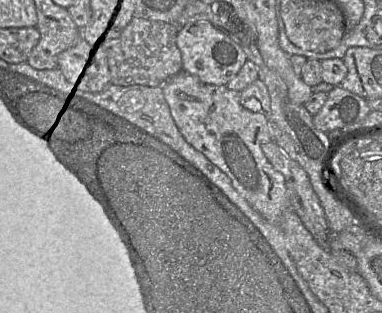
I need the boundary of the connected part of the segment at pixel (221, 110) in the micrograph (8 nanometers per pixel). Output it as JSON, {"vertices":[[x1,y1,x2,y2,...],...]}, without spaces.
{"vertices":[[184,71,169,78,162,87,184,138,230,178,253,209,267,220,278,219,291,209,284,176,273,168,262,150,262,144,272,140,269,121,262,112,252,112,242,105,240,91,204,83]]}

